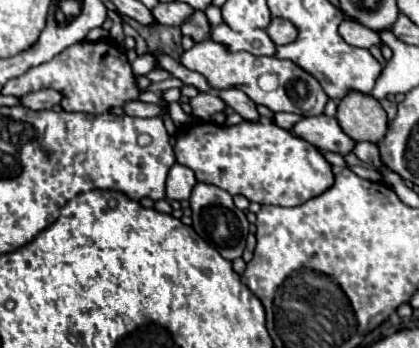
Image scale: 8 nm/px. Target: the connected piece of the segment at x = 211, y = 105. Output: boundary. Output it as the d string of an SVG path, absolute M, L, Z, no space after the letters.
M214 90L190 98L190 106L194 122L210 122L216 112L222 112L226 108L226 104L218 98L218 94L214 94Z

